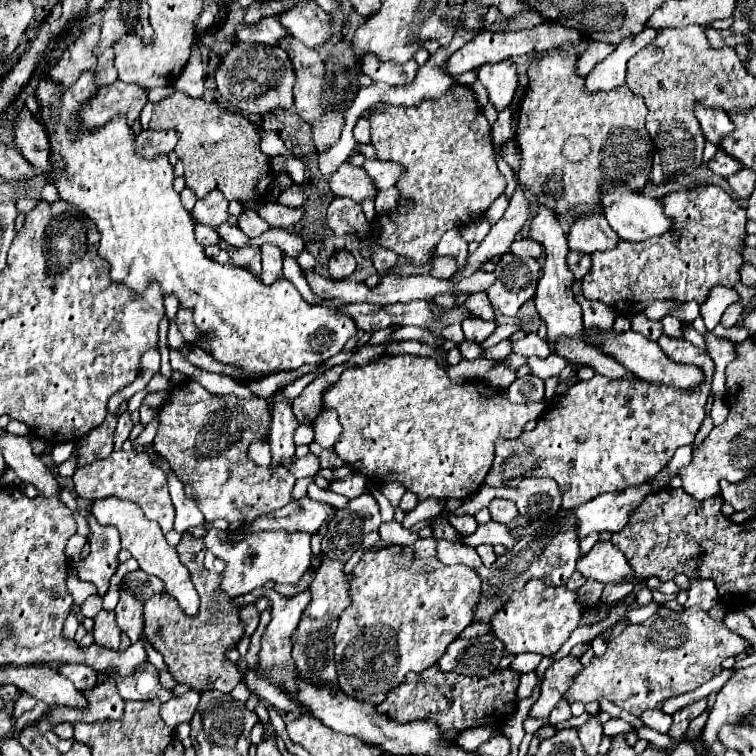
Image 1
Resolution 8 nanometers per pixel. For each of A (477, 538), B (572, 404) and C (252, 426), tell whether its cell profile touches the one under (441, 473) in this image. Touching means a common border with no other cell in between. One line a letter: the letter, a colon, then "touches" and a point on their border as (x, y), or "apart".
A: apart
B: touches (494, 451)
C: apart

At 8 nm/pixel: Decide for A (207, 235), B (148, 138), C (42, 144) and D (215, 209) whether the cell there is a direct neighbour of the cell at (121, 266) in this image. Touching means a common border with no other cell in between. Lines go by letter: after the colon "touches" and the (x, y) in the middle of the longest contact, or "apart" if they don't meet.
A: touches (195, 238)
B: touches (143, 154)
C: touches (49, 143)
D: touches (192, 217)

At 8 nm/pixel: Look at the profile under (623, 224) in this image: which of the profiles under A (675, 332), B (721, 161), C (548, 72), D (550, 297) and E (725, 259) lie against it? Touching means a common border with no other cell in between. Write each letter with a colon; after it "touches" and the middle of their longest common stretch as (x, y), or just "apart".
A: apart
B: apart
C: touches (625, 185)
D: apart
E: touches (654, 235)

